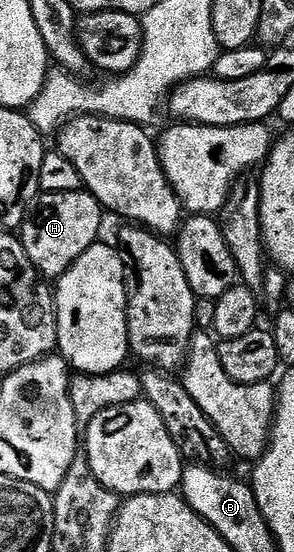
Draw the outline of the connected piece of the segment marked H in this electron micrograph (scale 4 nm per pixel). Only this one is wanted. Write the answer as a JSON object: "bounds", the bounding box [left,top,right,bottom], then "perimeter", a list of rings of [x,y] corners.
{"bounds":[19,188,101,278],"perimeter":[[[75,188],[66,192],[41,192],[28,201],[19,239],[38,273],[42,277],[56,278],[77,260],[79,254],[98,243],[101,216],[101,203],[87,190]]]}

